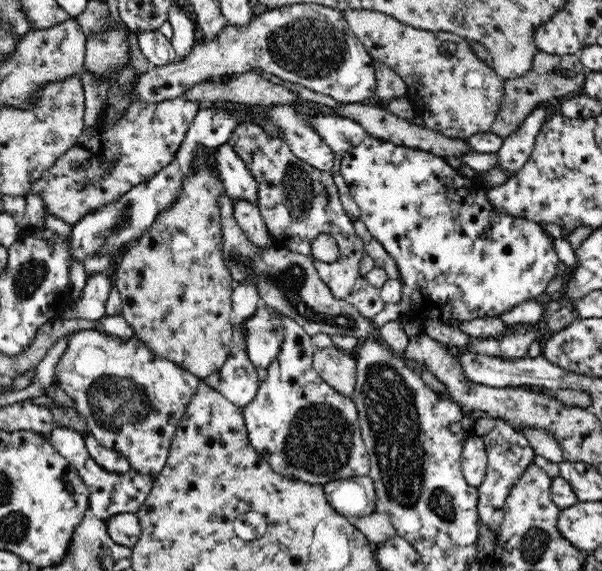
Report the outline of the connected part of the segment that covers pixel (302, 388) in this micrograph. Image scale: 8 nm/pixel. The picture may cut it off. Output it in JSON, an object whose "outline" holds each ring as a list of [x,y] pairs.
{"outline":[[[283,316],[283,324],[285,324],[285,340],[282,351],[267,369],[269,375],[260,382],[258,395],[252,403],[242,409],[250,444],[269,464],[272,471],[311,485],[317,483],[322,486],[336,479],[369,476],[370,460],[362,438],[356,404],[352,399],[345,398],[333,390],[317,374],[313,366],[317,350],[312,337],[289,317]]]}

